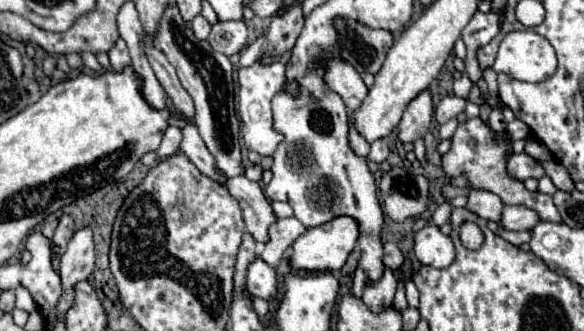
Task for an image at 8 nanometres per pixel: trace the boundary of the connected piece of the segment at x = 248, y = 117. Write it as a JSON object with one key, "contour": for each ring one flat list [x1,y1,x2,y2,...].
{"contour":[[259,60,249,66,249,68,241,68,239,70,239,92,238,100,239,107,237,113,243,128,243,140,247,144,249,150,255,150,259,152,261,156,271,156,277,148,277,144,281,142,281,134,273,130,273,116,271,116,271,98,285,90,287,84,285,84,285,64,283,62,273,62,271,66,263,66]]}

